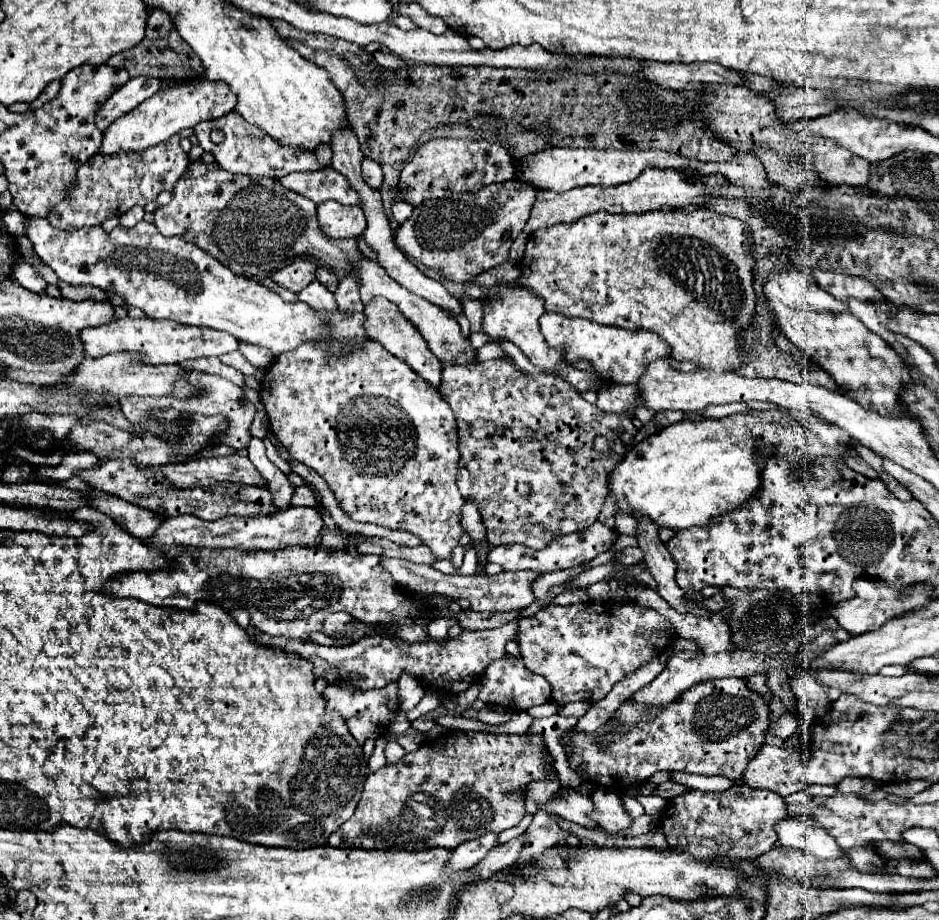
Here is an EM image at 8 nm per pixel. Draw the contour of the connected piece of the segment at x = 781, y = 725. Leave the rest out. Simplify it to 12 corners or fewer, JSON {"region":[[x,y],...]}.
{"region":[[784,713],[770,729],[784,739],[796,733],[796,715]]}

